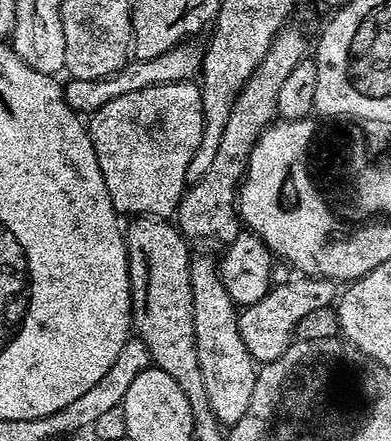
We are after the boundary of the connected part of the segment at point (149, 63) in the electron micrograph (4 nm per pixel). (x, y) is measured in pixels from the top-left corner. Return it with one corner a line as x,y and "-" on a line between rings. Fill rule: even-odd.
192,43
175,45
169,51
165,51
157,57
144,57
132,59
127,65
108,77
97,79
77,79
71,77
63,85
63,94
69,103
69,107
80,115
92,115
99,108
105,106
110,100
118,99
131,91
153,87
161,84
177,84
179,82
194,82
201,69
201,49

